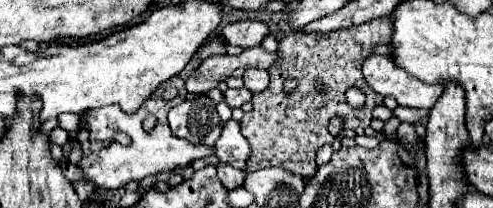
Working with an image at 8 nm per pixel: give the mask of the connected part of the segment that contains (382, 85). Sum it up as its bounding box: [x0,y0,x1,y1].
[362,55,444,109]

